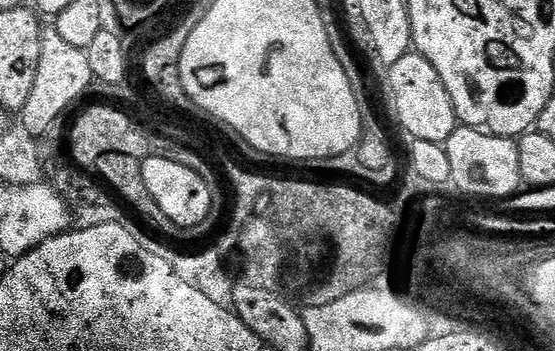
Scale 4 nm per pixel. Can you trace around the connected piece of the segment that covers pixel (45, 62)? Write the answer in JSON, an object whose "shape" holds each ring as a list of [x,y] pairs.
{"shape":[[[52,28],[43,29],[40,40],[40,64],[36,68],[36,84],[32,84],[32,93],[28,95],[28,104],[24,104],[24,108],[20,111],[21,129],[28,131],[33,138],[41,139],[42,134],[48,133],[57,124],[58,117],[89,88],[90,82],[94,81],[92,64],[88,64],[86,51],[74,47],[73,44],[67,44],[60,36],[60,32],[56,32]]]}

